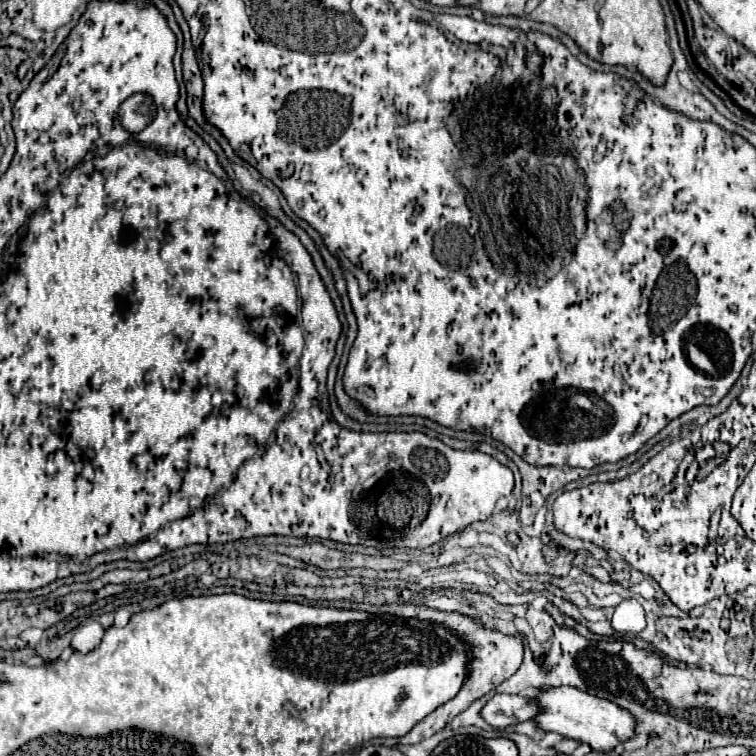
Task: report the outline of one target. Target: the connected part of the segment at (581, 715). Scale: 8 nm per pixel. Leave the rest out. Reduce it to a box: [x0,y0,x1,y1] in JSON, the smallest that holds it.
[535,687,637,751]

